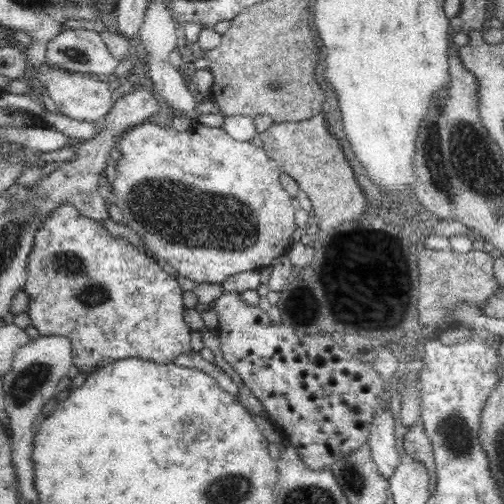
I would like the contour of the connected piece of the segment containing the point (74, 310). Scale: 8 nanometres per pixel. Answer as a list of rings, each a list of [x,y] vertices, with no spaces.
[[[62,202],[62,206],[58,206],[58,208],[54,208],[54,211],[50,212],[50,215],[46,216],[46,219],[40,224],[38,232],[34,234],[33,248],[28,252],[28,258],[26,258],[26,264],[28,264],[26,282],[24,282],[24,286],[21,289],[28,296],[26,313],[30,317],[30,325],[36,328],[40,336],[62,336],[70,339],[71,352],[73,353],[72,365],[78,368],[78,372],[90,374],[96,368],[100,368],[102,364],[129,358],[168,364],[173,363],[181,354],[192,351],[190,347],[190,333],[192,330],[182,320],[182,292],[180,292],[180,284],[172,276],[168,276],[160,266],[156,266],[152,262],[151,257],[148,257],[144,252],[140,251],[140,256],[136,258],[136,247],[134,247],[134,260],[128,260],[130,254],[132,254],[130,247],[125,239],[113,236],[101,221],[85,218],[85,216],[79,214],[77,208],[73,208],[71,204],[66,202]]]

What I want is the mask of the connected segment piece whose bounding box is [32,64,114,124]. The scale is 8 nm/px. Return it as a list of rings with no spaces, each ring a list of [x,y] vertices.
[[[42,66],[40,72],[34,76],[32,80],[32,88],[34,92],[40,94],[40,88],[46,86],[48,88],[48,94],[52,96],[58,113],[78,120],[80,123],[96,124],[101,123],[102,119],[109,110],[113,107],[112,93],[110,91],[109,83],[96,82],[92,78],[86,78],[86,74],[79,72],[72,72],[66,70],[56,70],[52,66]]]

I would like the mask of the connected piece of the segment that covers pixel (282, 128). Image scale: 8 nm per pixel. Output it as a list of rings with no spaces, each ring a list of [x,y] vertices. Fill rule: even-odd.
[[[318,113],[302,122],[273,123],[260,134],[262,148],[272,160],[281,166],[281,172],[296,181],[299,189],[306,193],[313,204],[317,228],[330,231],[334,226],[358,220],[366,210],[366,198],[356,184],[354,172],[346,162],[340,144],[326,130],[326,120]]]

